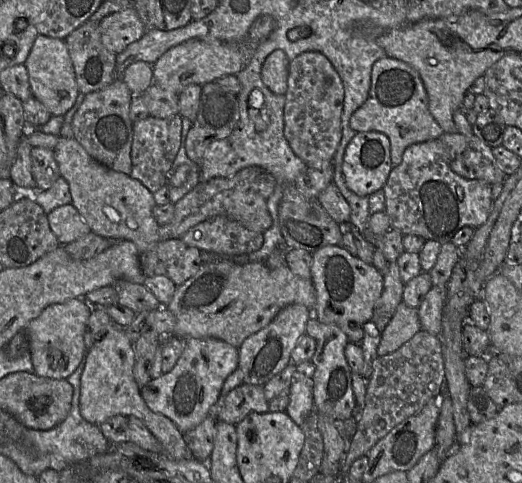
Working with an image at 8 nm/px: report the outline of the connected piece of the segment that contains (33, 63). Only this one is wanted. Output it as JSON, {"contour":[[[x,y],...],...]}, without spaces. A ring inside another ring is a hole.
{"contour":[[[39,34],[24,65],[33,96],[46,106],[52,116],[64,117],[80,96],[74,66],[64,39]]]}

